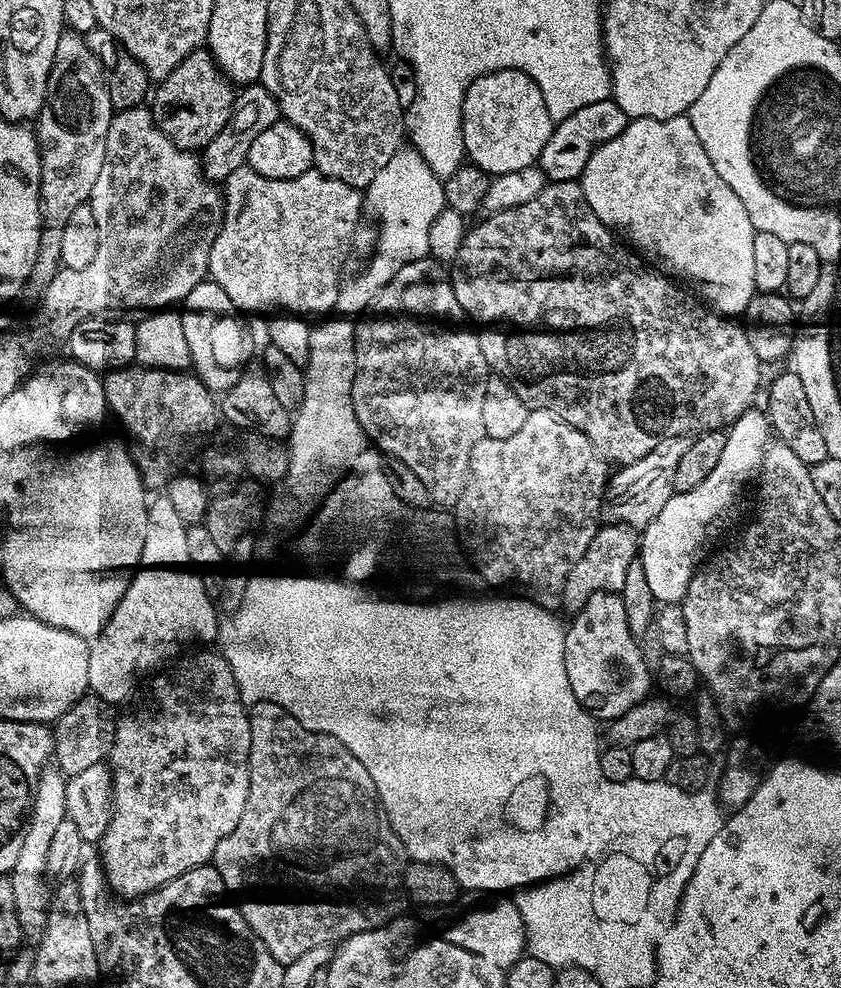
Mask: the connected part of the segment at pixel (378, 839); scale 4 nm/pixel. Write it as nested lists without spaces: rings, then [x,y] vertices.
[[[274,702],[251,705],[248,721],[250,794],[238,826],[218,842],[214,867],[222,874],[225,889],[234,894],[252,933],[279,964],[286,965],[319,944],[392,923],[406,903],[406,853],[382,806],[370,770],[338,738],[306,730],[302,722]]]

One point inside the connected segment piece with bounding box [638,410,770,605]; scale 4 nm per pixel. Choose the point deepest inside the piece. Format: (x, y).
(672, 547)

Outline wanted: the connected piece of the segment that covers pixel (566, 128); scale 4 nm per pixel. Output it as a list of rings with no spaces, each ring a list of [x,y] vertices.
[[[612,98],[602,102],[590,102],[590,106],[582,106],[582,110],[574,110],[574,114],[570,114],[553,127],[551,138],[546,142],[546,146],[542,146],[542,154],[538,161],[539,168],[552,182],[579,181],[586,170],[586,162],[590,162],[594,150],[610,142],[610,138],[618,138],[618,134],[626,130],[629,119],[622,106],[618,106]]]

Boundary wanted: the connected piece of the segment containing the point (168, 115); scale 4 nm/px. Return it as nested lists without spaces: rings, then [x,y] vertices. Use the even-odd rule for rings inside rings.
[[[207,47],[195,48],[164,80],[155,85],[154,95],[150,100],[150,111],[156,117],[156,124],[171,140],[185,150],[203,150],[214,137],[226,126],[226,122],[232,116],[232,110],[236,103],[237,93],[233,85],[222,75],[216,66],[216,59],[212,57]]]

